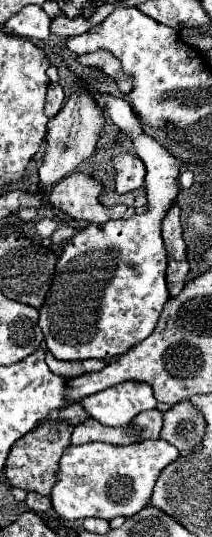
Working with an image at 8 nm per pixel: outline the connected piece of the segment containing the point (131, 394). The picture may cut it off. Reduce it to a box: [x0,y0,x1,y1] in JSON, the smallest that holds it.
[83,383,153,427]

